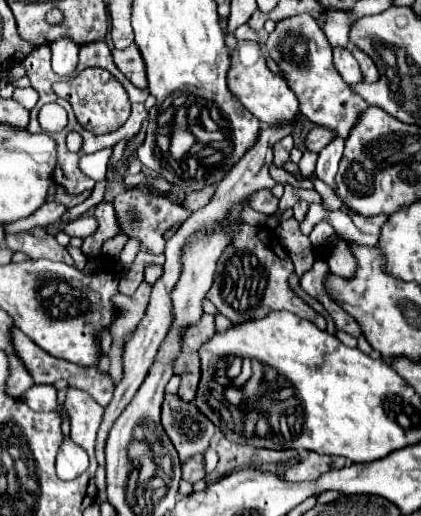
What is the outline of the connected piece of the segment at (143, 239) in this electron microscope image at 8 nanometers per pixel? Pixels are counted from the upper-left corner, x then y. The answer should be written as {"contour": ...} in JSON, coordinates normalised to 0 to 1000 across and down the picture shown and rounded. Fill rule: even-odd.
{"contour":[[[335,326],[335,333],[349,341],[349,349],[330,360],[316,360],[311,368],[297,368],[292,376],[268,384],[268,403],[278,415],[278,434],[287,442],[287,453],[302,453],[306,461],[330,461],[335,477],[359,492],[387,492],[392,484],[392,450],[411,442],[416,434],[430,434],[454,419],[454,407],[444,407],[435,395],[401,384],[401,376],[373,368],[354,349],[378,345],[373,333],[354,326]],[[335,364],[349,364],[354,372],[340,372]]]}

